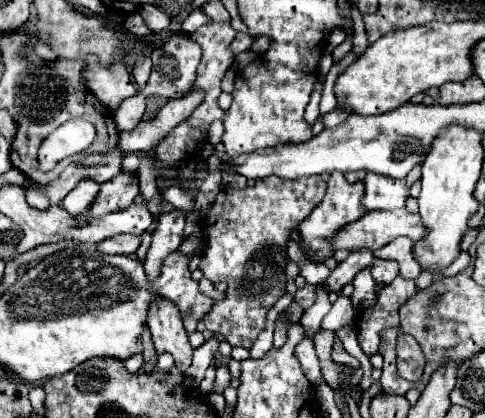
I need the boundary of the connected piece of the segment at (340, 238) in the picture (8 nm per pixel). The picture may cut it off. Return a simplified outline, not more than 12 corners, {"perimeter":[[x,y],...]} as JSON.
{"perimeter":[[405,208],[366,212],[332,236],[332,250],[378,250],[424,236]]}

